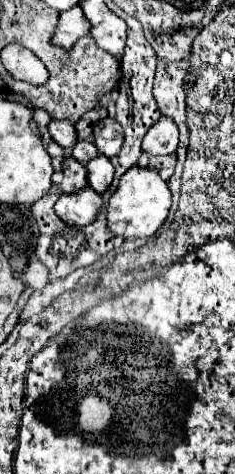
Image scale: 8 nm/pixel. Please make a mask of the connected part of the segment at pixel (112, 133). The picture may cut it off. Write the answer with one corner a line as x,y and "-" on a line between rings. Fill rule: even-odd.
111,117
99,121
95,125
95,131
93,131
93,143
95,143
95,147
99,149
101,155
105,155
109,159
117,157
121,147
123,147
121,125

